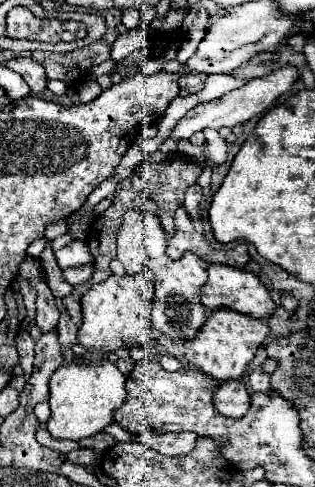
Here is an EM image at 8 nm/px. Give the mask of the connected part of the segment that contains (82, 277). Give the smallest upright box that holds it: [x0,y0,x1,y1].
[64,265,92,285]

